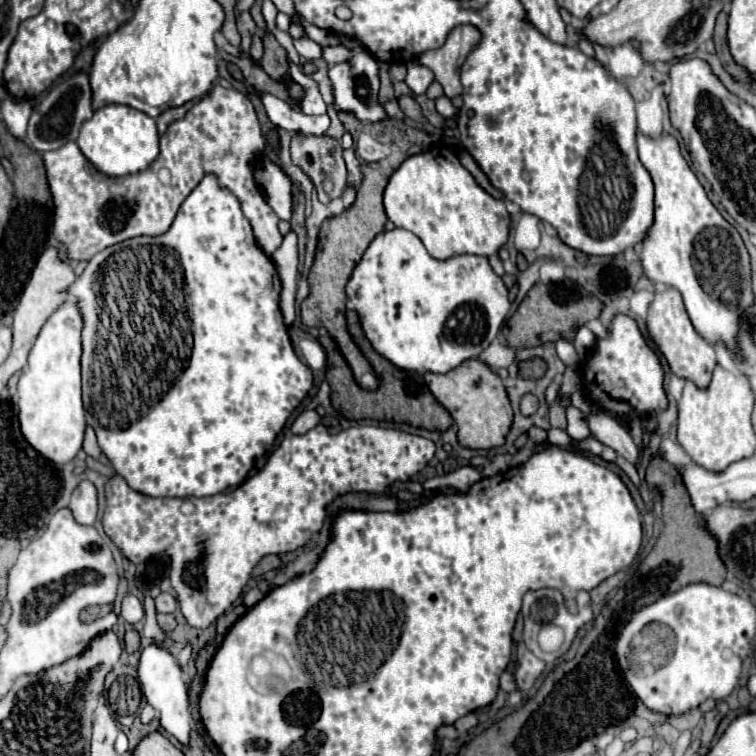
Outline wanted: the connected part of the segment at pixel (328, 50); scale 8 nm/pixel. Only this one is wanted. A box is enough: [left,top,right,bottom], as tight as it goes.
[324,45,352,65]

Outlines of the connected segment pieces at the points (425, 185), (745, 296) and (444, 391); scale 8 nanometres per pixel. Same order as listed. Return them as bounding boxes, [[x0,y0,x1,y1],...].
[[384,151,510,259],[638,133,754,357],[424,359,512,449]]

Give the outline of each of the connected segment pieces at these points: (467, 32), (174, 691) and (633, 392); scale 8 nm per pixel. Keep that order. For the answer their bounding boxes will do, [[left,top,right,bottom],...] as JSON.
[[420,25,482,97],[138,645,192,745],[584,315,668,417]]

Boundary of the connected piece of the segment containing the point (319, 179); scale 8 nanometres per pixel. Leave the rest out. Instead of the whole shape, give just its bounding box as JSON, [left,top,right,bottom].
[292,135,346,203]

